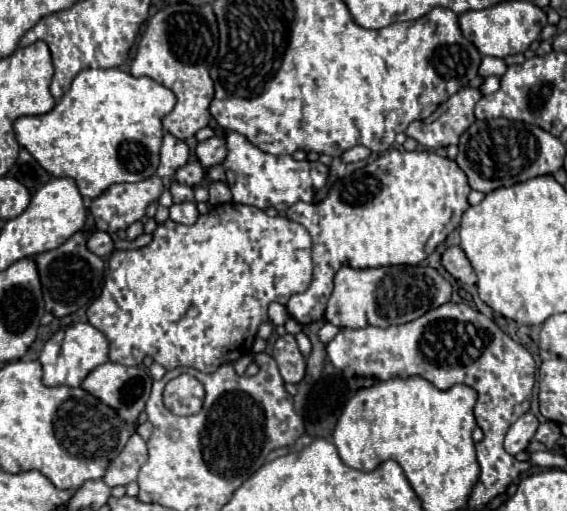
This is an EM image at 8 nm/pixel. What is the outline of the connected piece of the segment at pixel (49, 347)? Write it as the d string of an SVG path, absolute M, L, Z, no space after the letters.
M71 324L57 334L53 334L39 356L39 362L43 364L43 384L45 386L81 386L85 376L105 364L109 360L109 340L103 332L93 328L91 324Z

